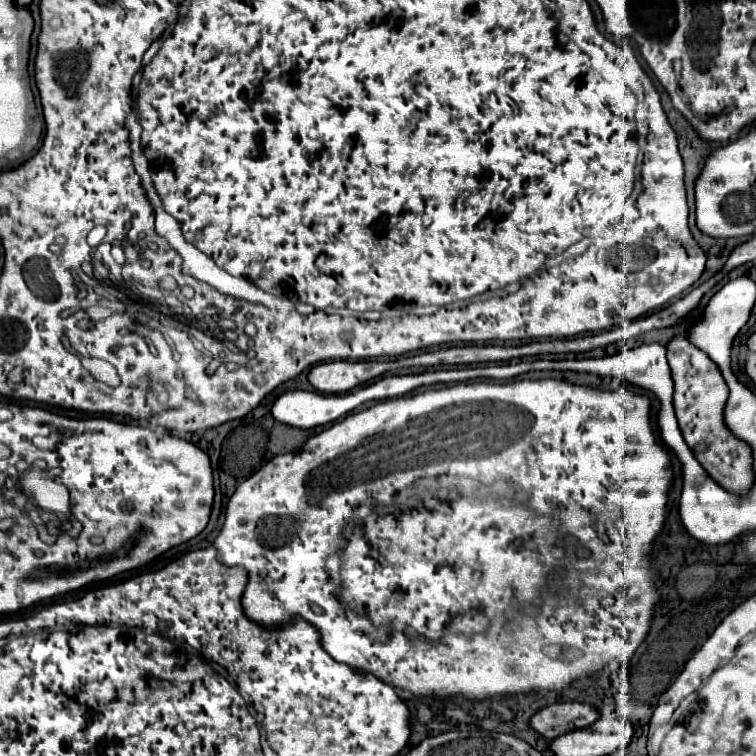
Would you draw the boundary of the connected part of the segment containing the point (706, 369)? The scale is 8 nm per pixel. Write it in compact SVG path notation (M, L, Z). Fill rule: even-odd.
M682 340L684 352L670 352L668 362L672 368L674 380L674 408L680 430L684 434L686 444L694 452L696 460L704 466L704 470L726 490L734 494L746 494L754 482L752 474L752 454L750 448L734 438L730 430L724 426L722 408L728 398L728 386L718 370L718 366L696 346L690 346Z

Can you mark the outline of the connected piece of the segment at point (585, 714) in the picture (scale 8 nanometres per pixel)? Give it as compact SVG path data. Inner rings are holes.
M562 702L562 704L550 704L542 710L538 710L530 718L530 728L544 736L546 740L552 740L560 734L586 728L598 718L598 712L588 704L578 702Z

